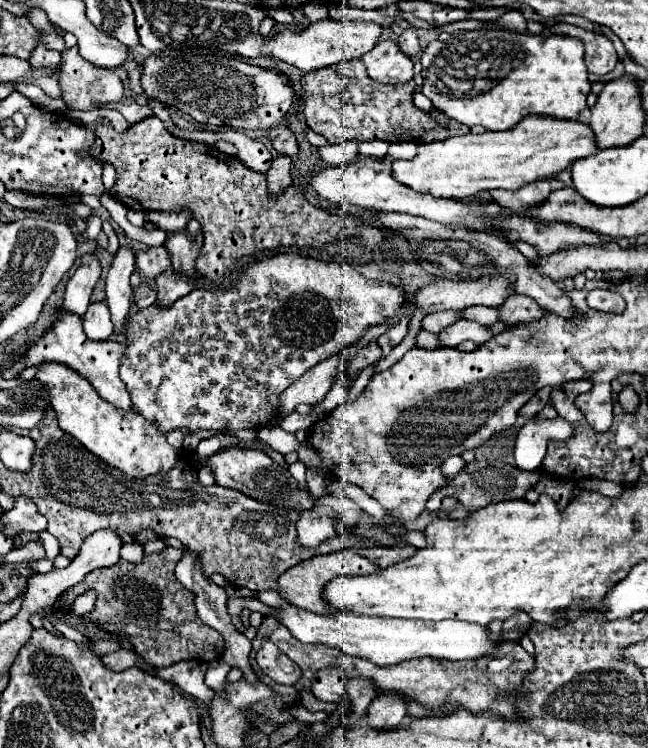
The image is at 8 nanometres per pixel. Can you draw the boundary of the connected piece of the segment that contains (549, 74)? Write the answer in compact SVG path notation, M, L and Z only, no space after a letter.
M490 29L490 31L464 31L460 35L452 35L446 41L432 41L428 43L428 47L424 49L422 55L422 77L424 77L424 85L422 85L422 93L426 97L432 99L434 109L440 109L444 113L448 113L448 117L456 119L458 123L464 123L468 127L472 125L482 125L488 131L506 131L512 129L522 117L534 113L534 115L550 115L556 119L578 119L580 111L586 109L586 97L590 93L590 81L588 81L588 69L584 65L584 43L576 37L568 37L568 35L550 35L546 39L542 39L540 35L528 35L528 33L518 33L518 31L504 31L504 29Z

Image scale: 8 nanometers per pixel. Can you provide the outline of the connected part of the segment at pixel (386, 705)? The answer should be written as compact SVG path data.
M386 695L382 699L378 697L368 707L368 723L372 723L372 727L396 727L404 721L404 717L406 703L396 695Z

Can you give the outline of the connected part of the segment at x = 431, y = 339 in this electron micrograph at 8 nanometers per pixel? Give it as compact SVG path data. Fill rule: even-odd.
M420 329L418 331L418 337L416 337L416 345L418 347L438 347L436 345L436 333L430 333L426 329Z

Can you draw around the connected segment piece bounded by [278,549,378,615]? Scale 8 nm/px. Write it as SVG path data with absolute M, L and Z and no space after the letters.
M342 549L342 551L332 553L332 555L318 555L318 557L312 557L308 561L294 565L284 575L280 575L278 585L280 585L280 595L284 599L288 599L292 605L302 607L306 611L312 611L316 615L332 615L332 613L336 613L336 609L328 607L328 603L324 603L324 599L322 599L324 597L322 591L324 591L326 583L332 581L334 577L340 577L340 575L370 575L376 571L378 571L378 567L372 561L368 561L366 557L358 555L352 549Z

